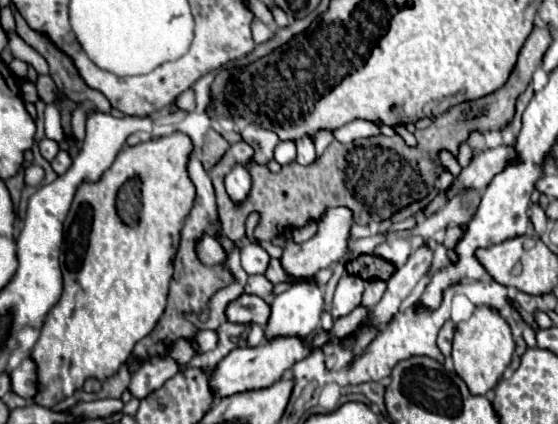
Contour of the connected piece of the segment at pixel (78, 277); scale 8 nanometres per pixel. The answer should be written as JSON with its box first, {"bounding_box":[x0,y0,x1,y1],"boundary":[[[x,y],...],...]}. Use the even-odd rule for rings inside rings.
{"bounding_box":[30,132,194,408],"boundary":[[[182,132],[152,138],[136,146],[126,146],[98,182],[82,184],[76,190],[72,208],[64,222],[64,244],[60,254],[64,290],[58,304],[48,312],[40,338],[30,352],[30,358],[36,364],[40,386],[34,396],[34,404],[54,408],[58,402],[82,388],[88,378],[104,382],[106,378],[114,376],[132,354],[136,342],[150,334],[150,330],[154,330],[158,318],[166,308],[168,286],[172,280],[172,260],[178,248],[178,234],[194,202],[194,186],[186,172],[190,150],[192,140]],[[130,178],[140,180],[142,192],[142,214],[136,226],[122,224],[116,216],[114,206],[116,192]]]}

